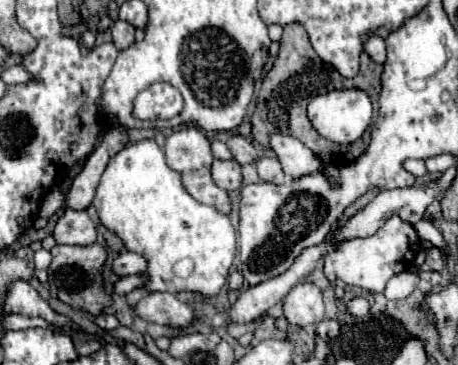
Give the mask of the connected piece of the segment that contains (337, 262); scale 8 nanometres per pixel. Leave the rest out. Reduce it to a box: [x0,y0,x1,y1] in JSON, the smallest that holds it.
[323,217,421,291]

